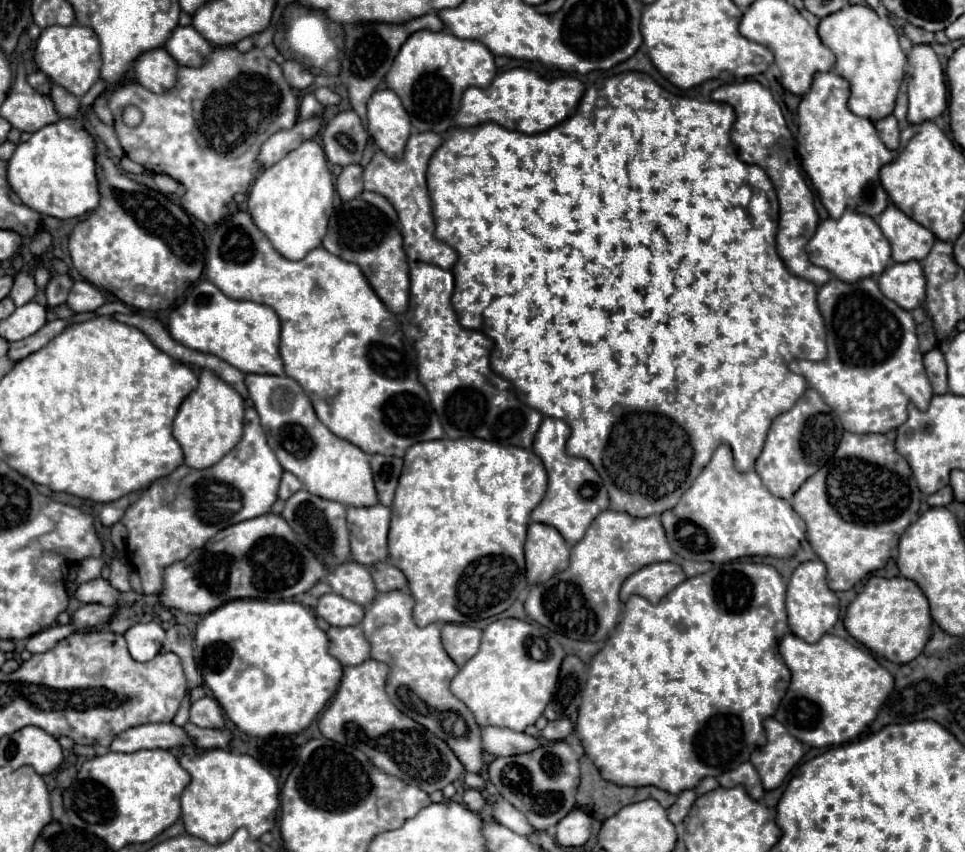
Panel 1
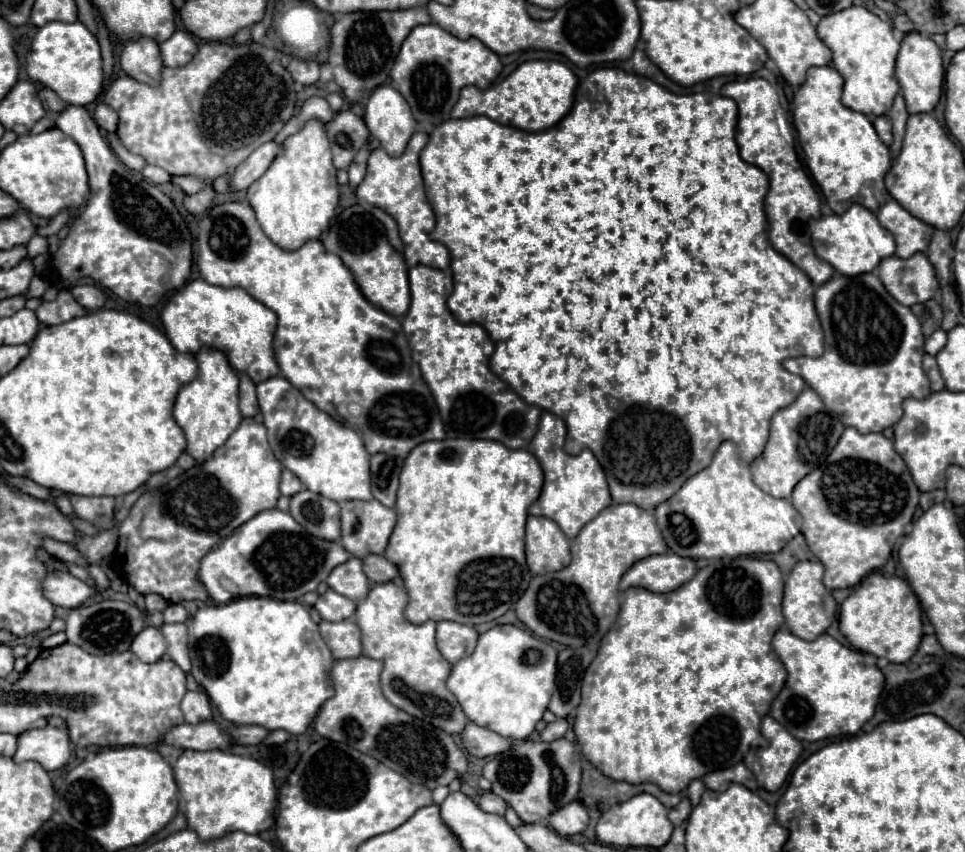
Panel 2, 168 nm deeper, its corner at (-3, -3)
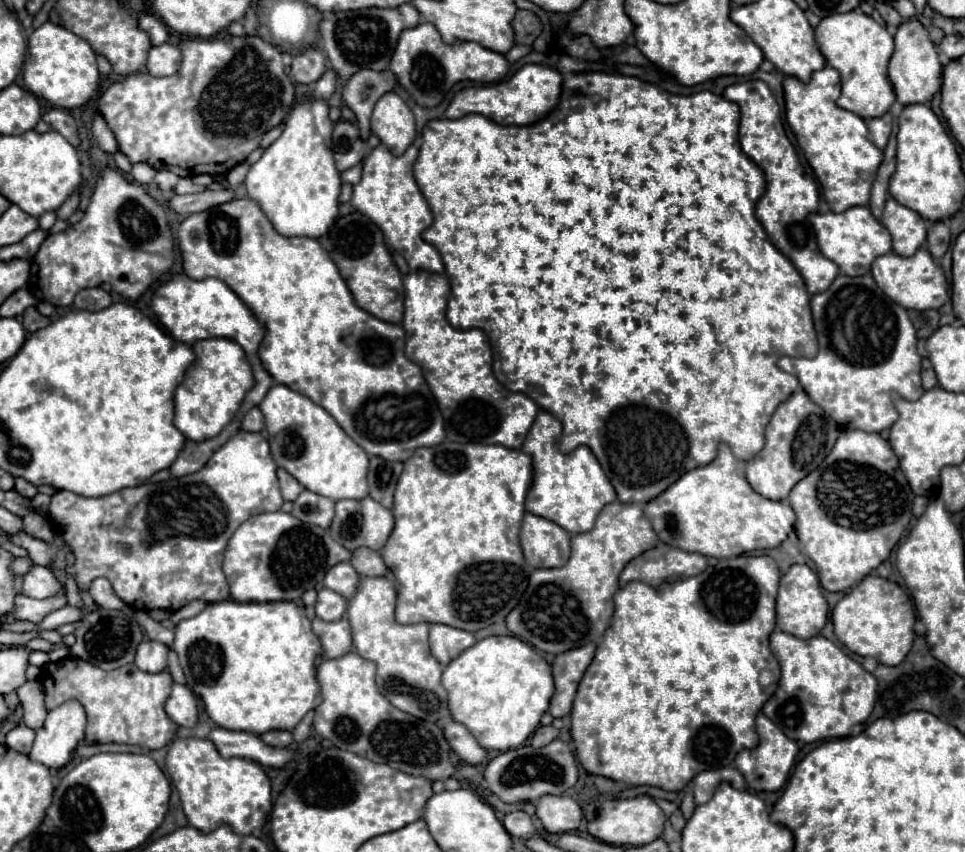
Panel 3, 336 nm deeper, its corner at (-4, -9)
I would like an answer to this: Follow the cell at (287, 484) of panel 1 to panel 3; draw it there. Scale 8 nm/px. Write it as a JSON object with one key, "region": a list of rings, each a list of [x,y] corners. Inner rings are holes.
{"region":[[[283,468],[277,470],[277,476],[279,476],[279,486],[281,486],[283,500],[291,500],[293,502],[303,492],[303,486],[289,472],[285,472]]]}

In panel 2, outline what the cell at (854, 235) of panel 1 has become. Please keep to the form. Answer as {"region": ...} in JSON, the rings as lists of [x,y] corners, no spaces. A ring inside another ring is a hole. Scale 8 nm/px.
{"region":[[[860,204],[850,206],[842,216],[830,214],[812,218],[808,222],[812,232],[812,246],[816,250],[816,256],[824,262],[830,262],[840,274],[854,276],[854,274],[866,274],[872,272],[882,258],[888,258],[894,254],[894,236],[878,222],[876,214],[866,210]]]}

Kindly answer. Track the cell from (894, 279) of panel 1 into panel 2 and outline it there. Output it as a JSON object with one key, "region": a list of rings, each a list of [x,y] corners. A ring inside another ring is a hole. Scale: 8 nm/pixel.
{"region":[[[914,254],[906,260],[898,256],[884,258],[874,274],[882,280],[886,290],[904,306],[926,302],[940,290],[936,270],[926,254]]]}

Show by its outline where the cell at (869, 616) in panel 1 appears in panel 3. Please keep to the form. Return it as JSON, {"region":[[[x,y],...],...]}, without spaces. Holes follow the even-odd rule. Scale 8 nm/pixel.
{"region":[[[865,576],[851,588],[831,612],[835,636],[839,642],[859,656],[873,656],[885,666],[897,666],[909,654],[915,640],[915,608],[909,594],[897,584],[881,576]]]}

